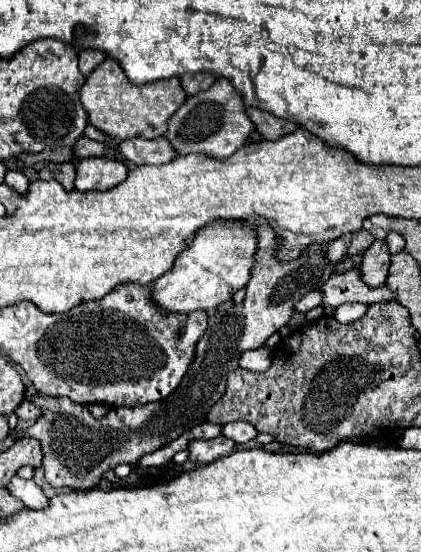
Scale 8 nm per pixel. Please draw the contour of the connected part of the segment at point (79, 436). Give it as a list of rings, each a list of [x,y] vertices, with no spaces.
[[[263,225],[259,229],[259,247],[257,247],[257,257],[255,257],[255,269],[251,271],[251,281],[245,287],[247,295],[245,295],[243,303],[233,307],[227,313],[211,313],[209,315],[209,327],[205,331],[205,337],[199,339],[199,343],[197,343],[193,365],[185,373],[185,377],[179,383],[179,387],[175,389],[175,393],[171,393],[171,397],[167,397],[165,401],[159,401],[159,403],[147,403],[143,407],[109,409],[109,413],[105,417],[101,417],[101,419],[95,419],[89,413],[87,405],[73,403],[67,397],[59,397],[61,417],[59,419],[47,419],[45,415],[41,415],[35,421],[35,425],[31,425],[27,429],[27,431],[35,431],[35,439],[41,441],[43,471],[45,471],[45,479],[47,479],[47,483],[51,487],[71,487],[71,489],[81,489],[81,491],[93,489],[93,487],[99,485],[103,473],[109,471],[109,469],[115,469],[117,463],[133,465],[143,455],[153,453],[155,449],[159,449],[159,447],[171,443],[173,439],[177,439],[181,433],[187,433],[197,423],[205,421],[209,409],[223,397],[223,393],[225,393],[225,379],[227,379],[227,375],[231,371],[235,371],[239,367],[239,359],[241,359],[243,351],[263,347],[265,341],[273,333],[277,333],[283,325],[287,325],[287,321],[293,315],[295,301],[299,301],[305,293],[317,289],[319,287],[317,281],[321,281],[323,275],[327,273],[327,267],[323,267],[325,265],[325,259],[323,259],[325,247],[311,245],[311,249],[307,249],[307,253],[303,253],[297,261],[289,261],[289,263],[281,263],[281,261],[277,261],[273,257],[275,247],[277,247],[277,239],[275,239],[273,231],[267,225]]]

